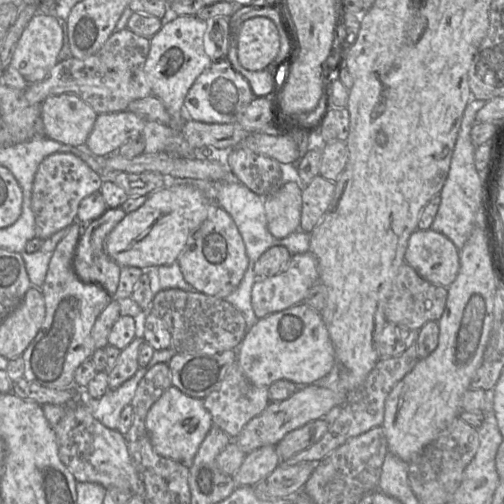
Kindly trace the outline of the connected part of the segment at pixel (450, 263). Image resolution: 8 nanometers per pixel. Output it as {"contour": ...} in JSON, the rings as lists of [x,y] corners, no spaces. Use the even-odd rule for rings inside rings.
{"contour":[[[418,228],[411,234],[404,259],[425,280],[443,287],[454,282],[460,268],[459,249],[433,229]]]}

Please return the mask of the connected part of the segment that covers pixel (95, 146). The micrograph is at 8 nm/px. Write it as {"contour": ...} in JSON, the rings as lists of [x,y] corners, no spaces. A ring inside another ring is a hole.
{"contour":[[[127,110],[99,114],[85,148],[98,158],[115,154],[130,137],[142,134],[145,123],[144,119]]]}

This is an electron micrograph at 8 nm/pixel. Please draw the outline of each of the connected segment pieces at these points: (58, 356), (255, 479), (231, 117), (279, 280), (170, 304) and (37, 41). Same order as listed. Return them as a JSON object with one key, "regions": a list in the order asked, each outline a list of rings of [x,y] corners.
{"regions":[[[[80,222],[70,225],[52,253],[41,286],[46,307],[45,318],[37,335],[21,355],[25,367],[23,378],[47,388],[64,389],[74,385],[75,370],[91,358],[95,350],[92,327],[111,300],[100,285],[83,282],[73,269],[73,258],[83,226]]],[[[264,446],[252,451],[246,455],[240,468],[232,475],[235,487],[254,486],[280,464],[275,446]]],[[[224,58],[214,61],[196,78],[185,97],[183,109],[187,118],[197,122],[235,123],[254,97],[246,78],[232,67],[227,58]]],[[[310,251],[292,255],[287,268],[281,273],[258,278],[251,291],[251,304],[258,319],[301,304],[307,297],[309,290],[318,283],[319,272],[316,257]]],[[[178,288],[160,290],[152,299],[151,311],[165,323],[176,353],[236,350],[245,336],[246,322],[239,309],[224,298]]],[[[36,13],[25,27],[13,53],[10,66],[28,82],[44,80],[58,63],[63,31],[53,13]]]]}

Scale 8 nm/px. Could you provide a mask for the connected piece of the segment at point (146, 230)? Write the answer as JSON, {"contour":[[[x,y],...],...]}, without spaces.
{"contour":[[[192,185],[162,187],[154,191],[137,210],[126,214],[115,226],[105,241],[105,251],[120,267],[138,267],[144,271],[151,266],[170,265],[177,260],[188,238],[205,221],[210,207],[211,200]]]}

